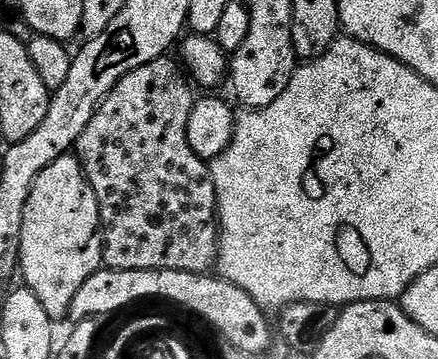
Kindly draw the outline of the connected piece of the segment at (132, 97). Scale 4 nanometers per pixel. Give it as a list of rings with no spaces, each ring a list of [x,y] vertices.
[[[160,58],[125,74],[104,98],[73,149],[99,203],[103,262],[113,270],[181,270],[207,274],[217,264],[217,194],[208,161],[193,154],[193,146],[189,146],[187,127],[196,97],[191,96],[188,77],[176,61],[175,64],[171,58]]]

